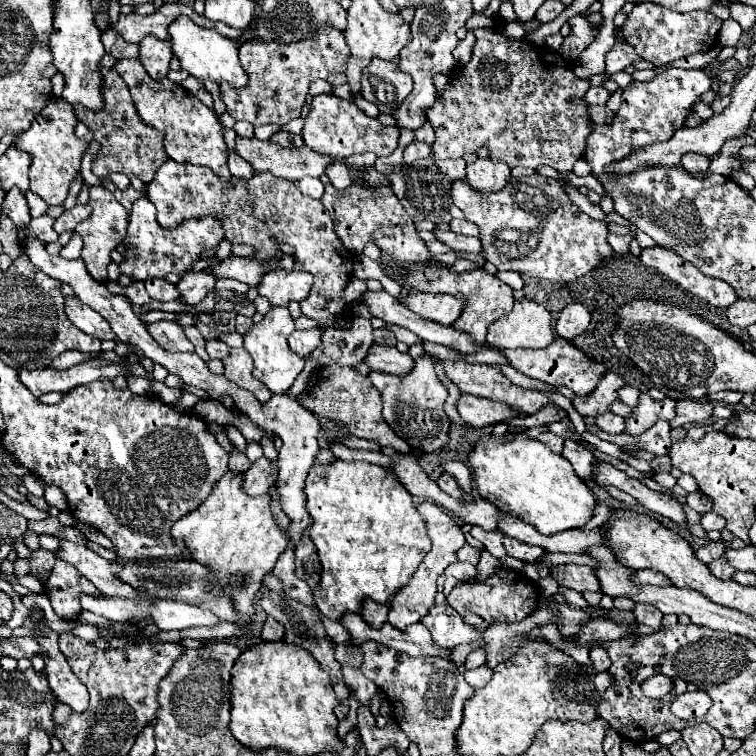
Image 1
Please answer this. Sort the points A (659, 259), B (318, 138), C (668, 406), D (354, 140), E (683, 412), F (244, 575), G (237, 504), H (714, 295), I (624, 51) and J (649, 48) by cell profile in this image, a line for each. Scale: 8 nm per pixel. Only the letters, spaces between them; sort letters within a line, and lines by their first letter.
A H
B D
C
E
F G
I
J

